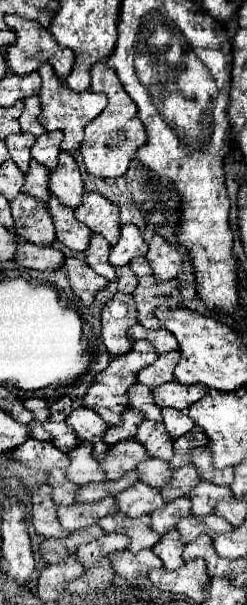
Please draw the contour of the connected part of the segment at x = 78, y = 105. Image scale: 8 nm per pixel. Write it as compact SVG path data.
M47 61L39 63L39 75L43 79L41 91L39 91L39 99L41 99L41 115L39 115L39 123L47 129L61 129L65 133L65 139L61 143L61 149L73 153L75 149L79 149L81 141L83 141L83 129L85 125L95 119L107 105L107 97L103 93L93 93L93 91L85 91L85 93L73 93L65 81L61 81L57 77L57 73L53 71L53 67Z

